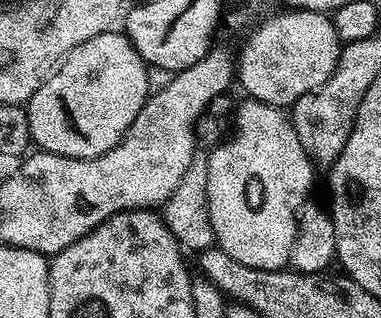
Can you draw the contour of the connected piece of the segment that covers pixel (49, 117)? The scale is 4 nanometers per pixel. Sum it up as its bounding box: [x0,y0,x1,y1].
[27,30,150,160]

